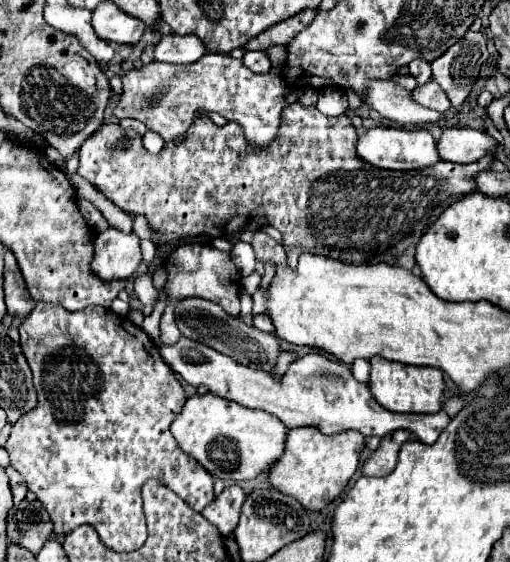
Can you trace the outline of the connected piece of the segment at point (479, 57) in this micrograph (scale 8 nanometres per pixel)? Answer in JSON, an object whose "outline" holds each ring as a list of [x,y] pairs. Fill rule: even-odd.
{"outline":[[[468,31],[442,57],[432,61],[432,79],[446,91],[454,107],[466,101],[486,59],[488,51],[484,35]]]}

